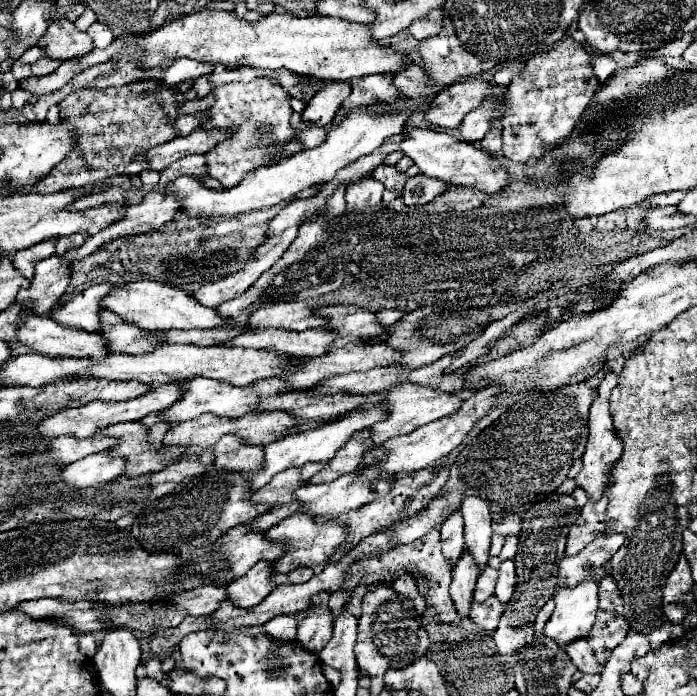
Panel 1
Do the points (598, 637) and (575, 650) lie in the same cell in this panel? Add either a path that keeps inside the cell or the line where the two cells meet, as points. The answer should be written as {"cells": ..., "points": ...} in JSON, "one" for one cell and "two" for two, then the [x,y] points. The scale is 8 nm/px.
{"cells":"two","points":[[586,637],[589,646],[591,646],[591,648],[593,649],[595,657],[599,661],[599,664],[602,668]]}

